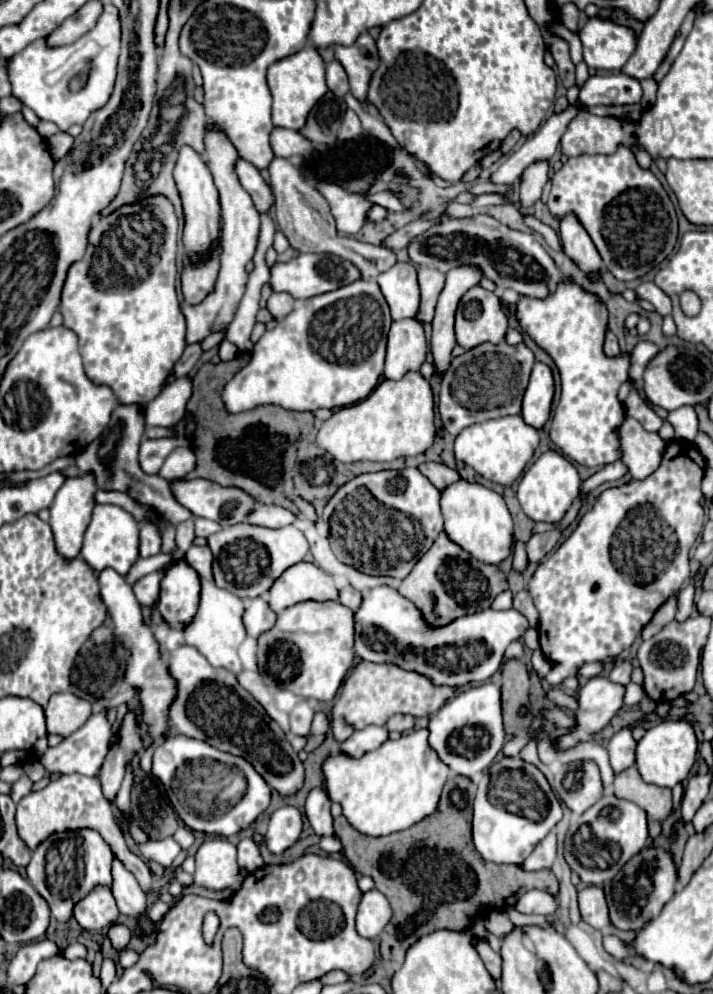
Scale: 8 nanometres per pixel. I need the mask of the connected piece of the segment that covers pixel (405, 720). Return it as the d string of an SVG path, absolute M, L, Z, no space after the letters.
M393 715L393 717L387 721L387 729L389 729L389 731L407 733L407 731L413 729L413 723L415 723L415 717L413 717L413 715Z

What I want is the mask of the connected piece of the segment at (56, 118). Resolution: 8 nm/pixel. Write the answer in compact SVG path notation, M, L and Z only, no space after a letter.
M105 3L97 25L73 45L49 49L45 43L31 43L9 61L9 81L13 95L33 109L39 119L53 121L61 131L71 125L83 125L91 111L107 105L111 97L117 61L121 51L121 21L115 5Z

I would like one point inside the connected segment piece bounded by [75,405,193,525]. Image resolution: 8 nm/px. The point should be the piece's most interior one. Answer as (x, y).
(113, 457)

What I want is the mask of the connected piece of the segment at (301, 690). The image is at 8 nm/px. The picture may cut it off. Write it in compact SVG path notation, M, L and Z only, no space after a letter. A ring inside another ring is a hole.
M303 601L297 603L283 613L277 615L277 623L273 629L263 633L259 637L259 651L261 651L261 663L267 669L267 653L275 643L287 643L291 647L291 653L299 659L297 675L291 681L285 681L283 685L293 691L297 697L305 699L319 699L319 701L331 701L347 673L347 669L353 665L353 611L337 601Z

